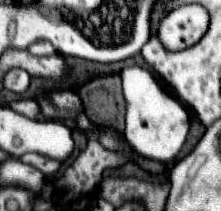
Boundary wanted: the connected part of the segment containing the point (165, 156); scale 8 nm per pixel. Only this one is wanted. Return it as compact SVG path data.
M134 64L122 70L122 88L128 102L126 130L124 130L126 140L134 146L138 154L146 156L148 160L156 160L162 164L172 162L172 158L176 158L188 136L190 114L186 106L178 98L172 98L160 86L160 82L152 78L152 72L144 66Z

